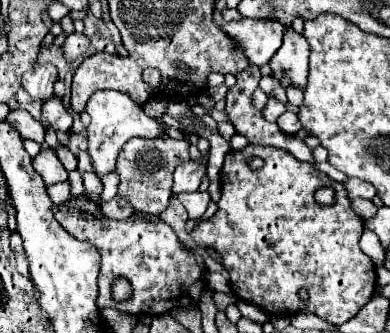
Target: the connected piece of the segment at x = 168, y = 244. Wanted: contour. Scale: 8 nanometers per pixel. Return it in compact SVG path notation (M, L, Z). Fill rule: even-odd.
M86 196L72 198L60 206L54 206L54 218L68 234L98 248L102 266L96 304L100 308L116 308L132 316L152 316L166 314L180 306L198 306L200 294L206 286L204 270L198 266L194 252L180 242L176 232L166 222L150 222L138 214L124 222L110 220L98 208L100 206ZM116 276L126 276L134 288L134 296L128 302L114 302L110 296L110 284Z

